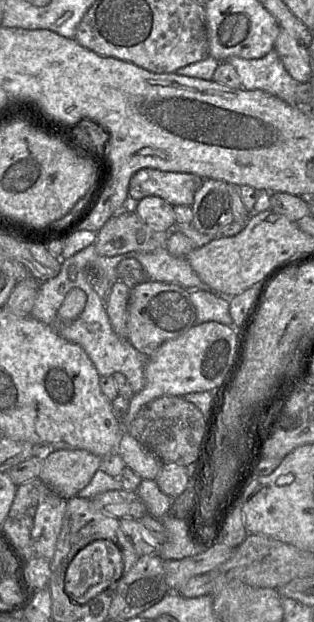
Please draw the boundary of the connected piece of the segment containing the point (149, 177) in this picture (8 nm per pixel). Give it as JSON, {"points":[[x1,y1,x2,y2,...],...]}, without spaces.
{"points":[[144,168,131,176,128,195,130,202,137,202,147,196,157,196,172,206,191,206,203,181,204,179,194,174]]}

